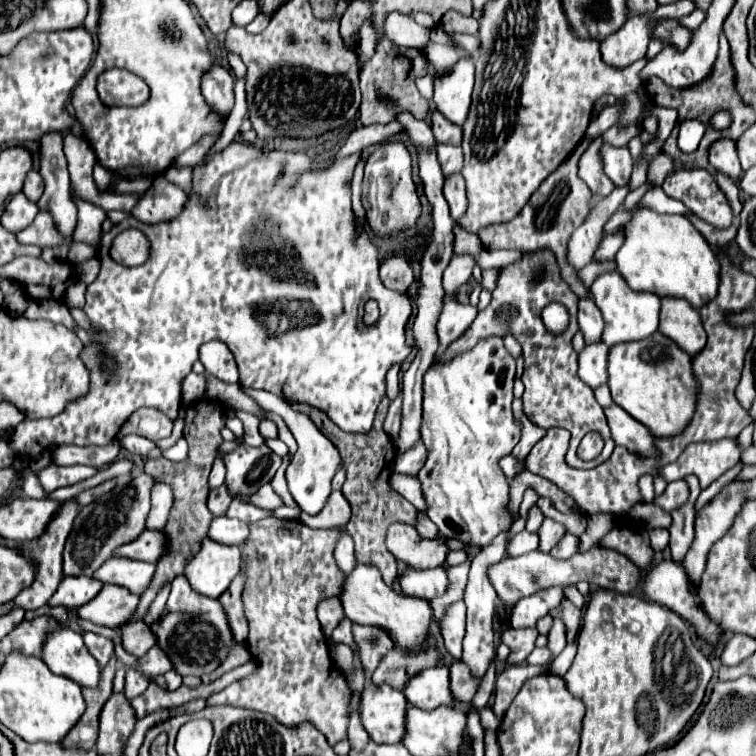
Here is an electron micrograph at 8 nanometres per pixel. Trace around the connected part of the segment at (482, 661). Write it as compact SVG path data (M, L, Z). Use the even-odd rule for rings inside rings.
M528 488L524 494L523 501L520 505L520 517L515 521L509 534L501 533L492 541L492 545L486 545L484 549L478 549L478 553L472 559L470 565L470 579L466 585L464 593L464 603L468 607L468 625L466 625L466 637L464 637L464 653L462 661L470 667L474 677L484 677L490 659L494 657L494 609L496 609L496 591L492 589L492 583L488 581L488 565L494 565L506 555L506 543L508 538L514 537L517 533L525 529L527 514L529 509L536 504L539 495L532 489Z

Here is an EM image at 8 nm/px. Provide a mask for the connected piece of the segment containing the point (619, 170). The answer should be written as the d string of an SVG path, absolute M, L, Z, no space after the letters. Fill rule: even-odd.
M602 145L602 161L604 161L604 171L612 179L616 187L628 185L630 173L632 173L632 157L628 147L614 147L614 145Z

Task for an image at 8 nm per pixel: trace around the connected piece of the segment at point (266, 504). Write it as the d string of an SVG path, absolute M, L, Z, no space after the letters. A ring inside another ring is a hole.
M270 485L260 487L260 491L250 497L242 497L242 501L250 501L252 505L256 505L260 509L270 509L270 511L284 505L284 501L278 497L278 493L274 493L274 489Z

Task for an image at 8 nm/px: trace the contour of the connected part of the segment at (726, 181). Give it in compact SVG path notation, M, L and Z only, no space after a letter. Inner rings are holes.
M714 171L714 177L716 177L716 183L720 185L720 189L726 193L726 197L728 197L728 201L730 201L730 205L732 205L734 215L738 215L740 209L742 209L742 203L740 203L740 199L738 199L738 185L736 185L736 181L732 181L728 175L716 173L716 171Z

